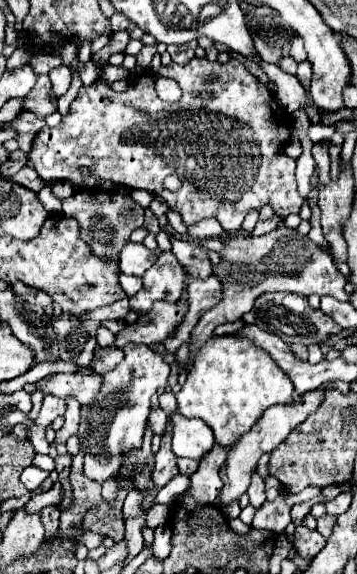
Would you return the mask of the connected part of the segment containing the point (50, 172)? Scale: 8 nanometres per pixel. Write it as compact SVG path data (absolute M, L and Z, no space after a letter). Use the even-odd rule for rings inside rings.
M195 57L185 65L171 61L169 65L163 65L157 75L171 77L179 83L183 95L177 103L165 103L157 97L155 77L147 71L131 77L129 87L123 93L115 93L107 83L95 81L89 87L81 87L69 115L65 115L57 127L45 127L35 137L33 149L29 153L29 165L45 181L67 179L75 187L83 183L95 187L99 179L105 179L131 189L145 189L157 197L163 197L173 211L181 213L185 225L211 217L217 219L225 231L239 231L245 215L251 209L261 209L267 203L281 217L299 213L303 199L293 181L295 159L287 157L283 151L291 137L289 117L285 111L281 111L275 95L263 83L259 83L237 59L217 63ZM211 75L215 75L217 81L207 81ZM201 93L211 93L213 97L203 101L199 97ZM81 167L89 167L93 177L81 175ZM169 175L175 175L181 181L177 191L165 191L163 181Z

